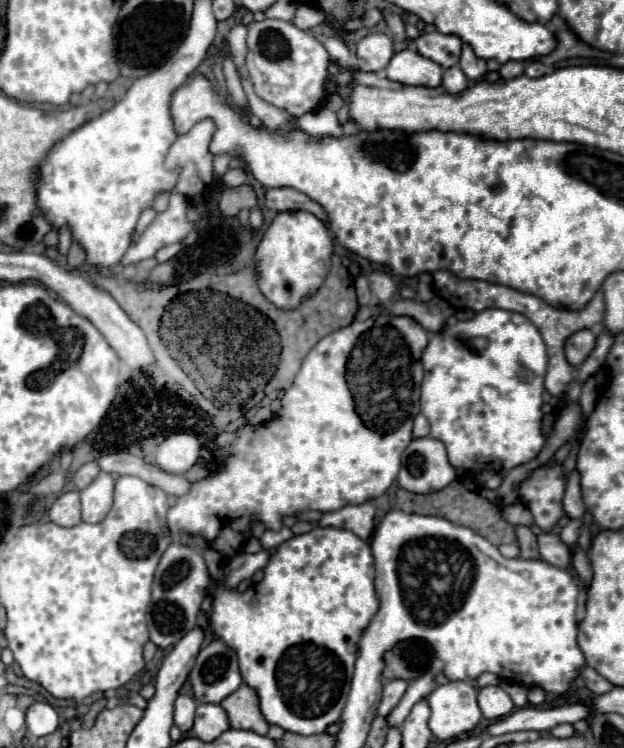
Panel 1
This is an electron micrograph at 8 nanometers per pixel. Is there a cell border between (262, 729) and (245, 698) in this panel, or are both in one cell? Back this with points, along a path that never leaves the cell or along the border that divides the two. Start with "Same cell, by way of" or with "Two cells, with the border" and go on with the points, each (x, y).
Same cell, by way of (248, 714)

